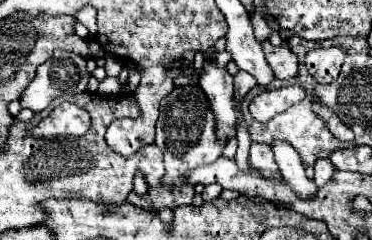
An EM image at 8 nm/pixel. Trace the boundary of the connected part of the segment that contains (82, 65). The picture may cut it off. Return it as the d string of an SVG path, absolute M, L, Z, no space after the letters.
M56 49L52 63L46 61L42 67L38 67L34 81L20 97L20 105L40 113L56 97L84 93L88 79L90 73L86 69L86 57L70 53L68 59L62 59L62 51Z

